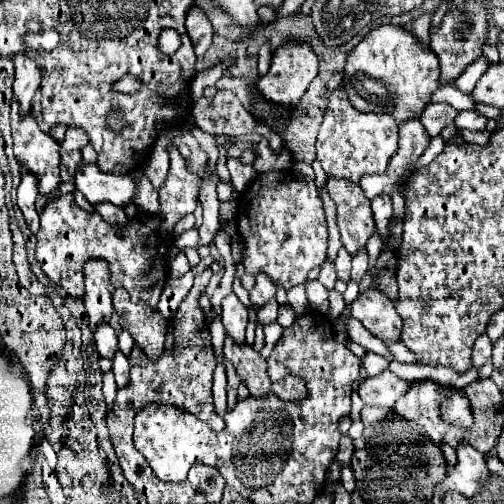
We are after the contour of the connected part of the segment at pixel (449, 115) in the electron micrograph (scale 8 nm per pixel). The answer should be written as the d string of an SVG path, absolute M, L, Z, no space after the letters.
M429 103L429 107L425 107L423 111L425 113L419 117L419 121L427 127L429 137L437 137L441 129L453 123L453 117L457 115L457 111L447 103Z

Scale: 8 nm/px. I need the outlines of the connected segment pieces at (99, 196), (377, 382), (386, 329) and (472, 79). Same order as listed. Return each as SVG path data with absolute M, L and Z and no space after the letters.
M95 163L79 165L75 187L85 195L91 205L109 201L121 209L133 203L137 193L137 179L133 175L111 175L97 169Z
M389 369L375 377L367 377L359 385L359 395L365 405L377 405L377 407L393 407L399 397L403 397L413 383L399 379Z
M369 287L349 307L351 315L359 319L375 337L397 339L397 333L401 333L401 317L397 317L393 301L379 289Z
M477 59L477 61L473 61L473 65L467 65L467 69L455 79L455 87L461 93L471 93L473 91L473 85L481 77L481 73L485 71L485 65L489 65L487 59Z

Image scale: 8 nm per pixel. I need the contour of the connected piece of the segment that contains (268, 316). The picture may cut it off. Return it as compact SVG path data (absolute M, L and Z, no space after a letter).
M271 299L269 303L265 303L261 309L259 309L259 317L257 317L257 323L265 325L265 323L271 323L277 319L277 309L279 309L279 303L275 299Z

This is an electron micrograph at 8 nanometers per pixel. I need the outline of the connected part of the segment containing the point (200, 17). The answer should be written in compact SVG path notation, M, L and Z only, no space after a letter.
M191 7L187 11L185 27L187 27L187 35L195 47L195 55L201 57L209 49L211 37L213 37L213 27L211 27L207 15L199 7Z

